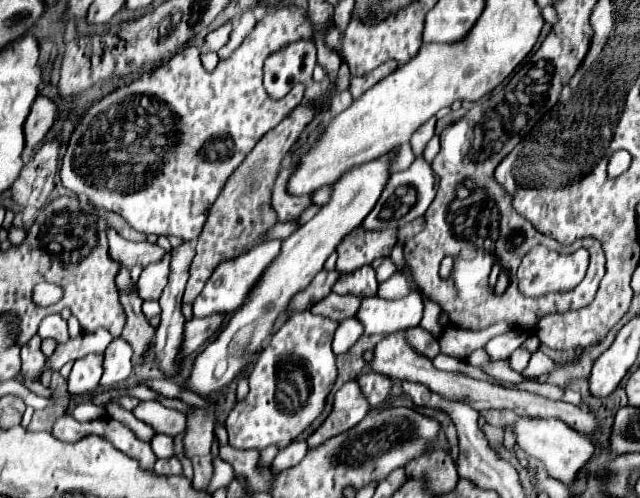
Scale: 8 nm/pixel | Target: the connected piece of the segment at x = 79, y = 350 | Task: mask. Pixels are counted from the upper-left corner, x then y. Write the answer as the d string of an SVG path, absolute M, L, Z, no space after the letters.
M97 329L95 333L81 333L75 339L69 339L67 343L57 345L55 353L47 359L47 365L51 365L53 371L57 371L67 361L75 361L89 353L103 353L109 343L111 343L111 333L105 329Z

